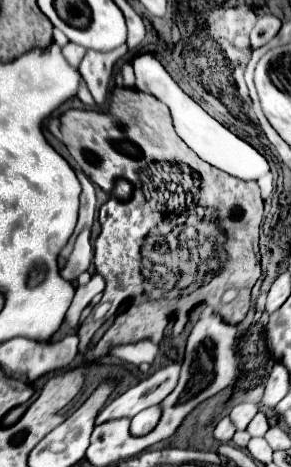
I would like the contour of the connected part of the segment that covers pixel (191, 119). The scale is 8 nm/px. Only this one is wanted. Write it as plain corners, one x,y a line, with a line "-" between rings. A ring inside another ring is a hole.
141,53
133,59
133,67
135,67
135,77
137,77
137,85
135,89
155,95
159,101
167,103
171,109
171,115
177,117
177,135
207,163
211,163
213,167
239,177
243,181
255,181
263,175
267,175
269,163
267,159
249,143
245,143
243,139
239,139
235,133
231,133
227,127
219,125
215,119
209,117
209,113
205,113
203,107
195,107
197,103
171,79
171,75
165,71
165,67
151,55
151,53

